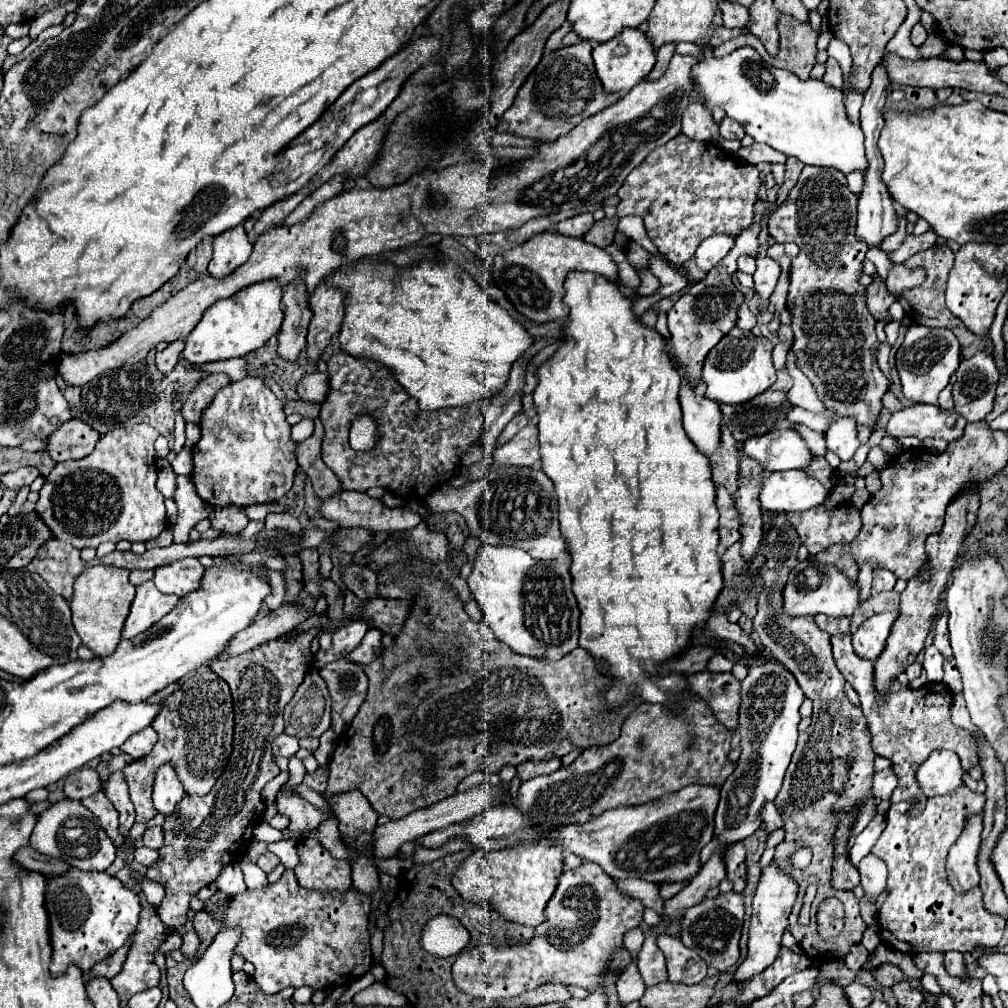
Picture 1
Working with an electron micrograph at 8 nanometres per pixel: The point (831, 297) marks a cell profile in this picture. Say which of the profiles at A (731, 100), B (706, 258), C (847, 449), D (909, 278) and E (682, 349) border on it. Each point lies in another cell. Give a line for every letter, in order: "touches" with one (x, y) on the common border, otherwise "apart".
A: touches (826, 167)
B: apart
C: touches (849, 416)
D: apart
E: touches (789, 190)

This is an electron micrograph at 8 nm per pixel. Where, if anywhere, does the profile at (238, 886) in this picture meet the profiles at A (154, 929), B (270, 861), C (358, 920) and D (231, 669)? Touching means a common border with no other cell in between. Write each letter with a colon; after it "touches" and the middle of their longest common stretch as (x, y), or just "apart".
A: apart
B: apart
C: touches (237, 894)
D: touches (223, 868)

